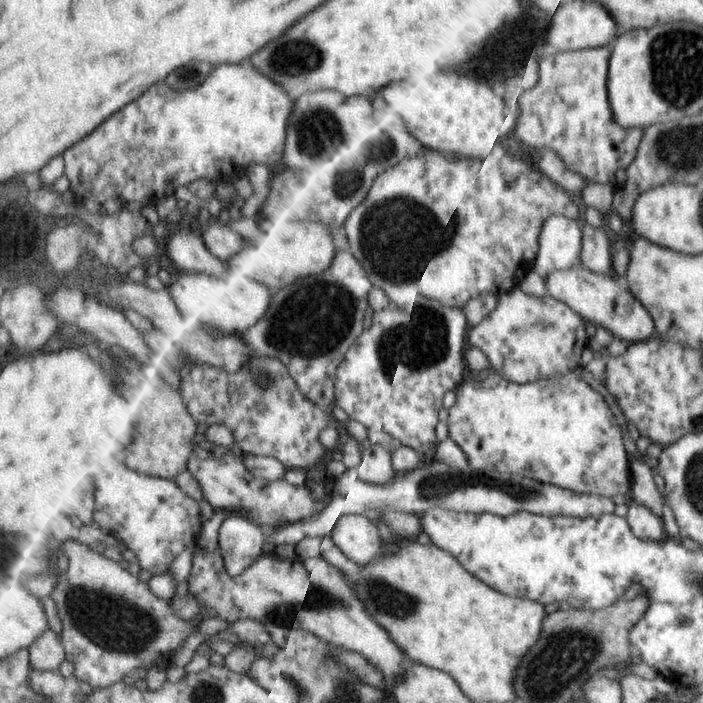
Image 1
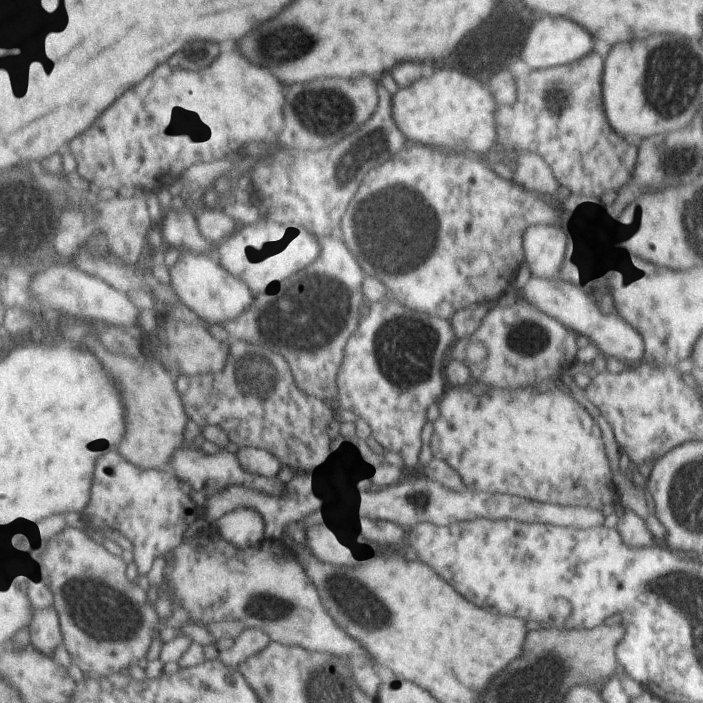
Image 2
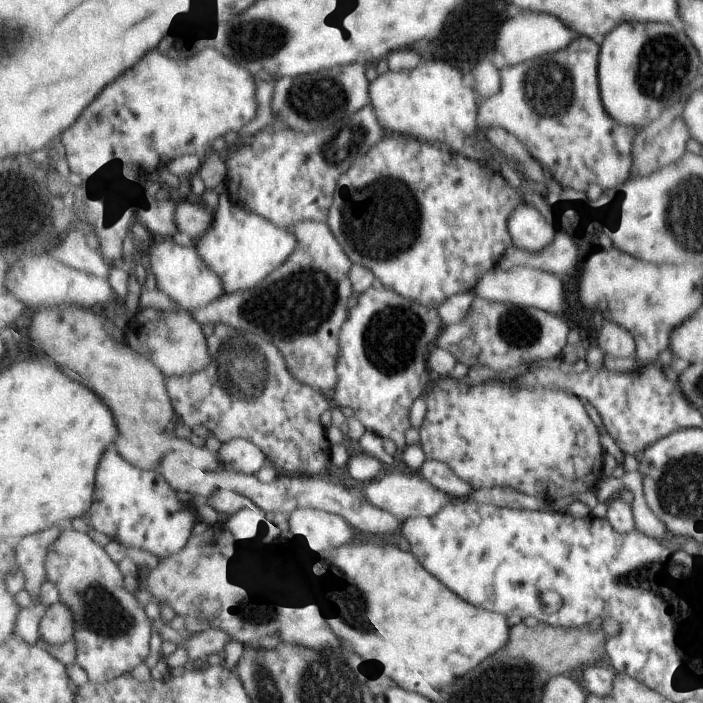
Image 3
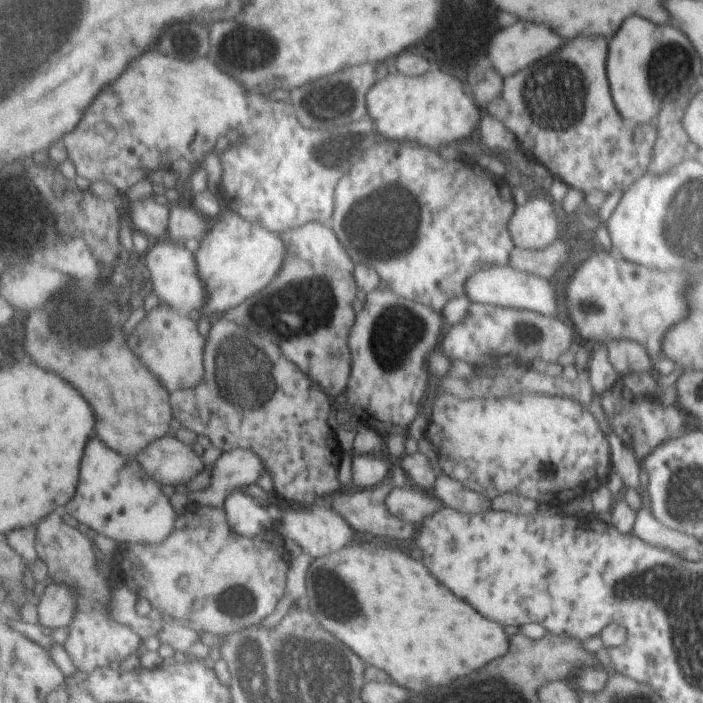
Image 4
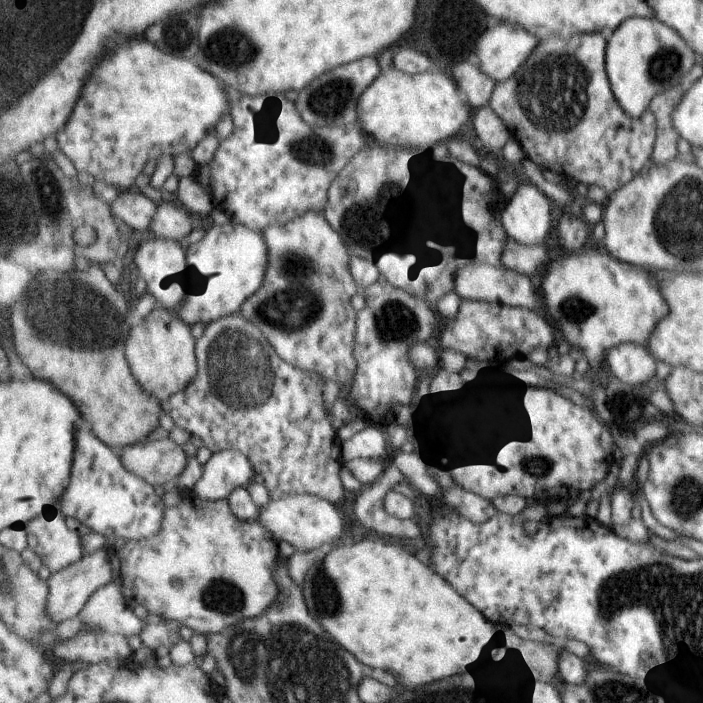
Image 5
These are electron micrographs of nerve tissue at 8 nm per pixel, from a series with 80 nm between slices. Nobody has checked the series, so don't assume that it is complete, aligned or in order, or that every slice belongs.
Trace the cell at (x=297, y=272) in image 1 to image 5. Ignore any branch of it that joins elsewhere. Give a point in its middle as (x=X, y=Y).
(x=230, y=263)

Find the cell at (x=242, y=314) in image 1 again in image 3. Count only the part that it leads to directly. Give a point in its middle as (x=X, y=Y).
(x=180, y=273)

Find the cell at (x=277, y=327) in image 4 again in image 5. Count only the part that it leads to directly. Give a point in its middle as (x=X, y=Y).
(x=310, y=281)

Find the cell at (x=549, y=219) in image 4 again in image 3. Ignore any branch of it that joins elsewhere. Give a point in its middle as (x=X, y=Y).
(x=531, y=232)

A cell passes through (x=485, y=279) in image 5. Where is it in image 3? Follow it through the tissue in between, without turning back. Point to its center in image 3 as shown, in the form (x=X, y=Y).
(x=529, y=287)

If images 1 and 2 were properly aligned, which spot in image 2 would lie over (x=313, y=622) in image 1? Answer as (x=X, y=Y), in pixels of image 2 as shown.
(x=303, y=638)

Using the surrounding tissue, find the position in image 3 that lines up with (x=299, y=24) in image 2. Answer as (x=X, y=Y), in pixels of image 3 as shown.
(x=291, y=17)

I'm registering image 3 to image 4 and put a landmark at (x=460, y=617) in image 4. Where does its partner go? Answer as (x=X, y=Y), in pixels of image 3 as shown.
(x=452, y=610)

